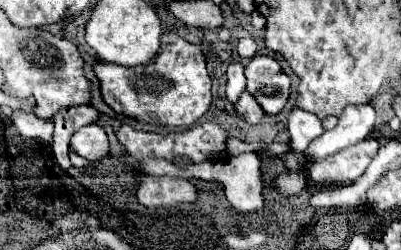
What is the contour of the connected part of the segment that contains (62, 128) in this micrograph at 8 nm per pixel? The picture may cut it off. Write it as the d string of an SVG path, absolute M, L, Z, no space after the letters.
M76 105L72 109L60 109L60 113L56 113L56 117L52 117L54 121L54 143L52 143L52 151L56 161L62 165L62 169L70 169L72 163L68 159L68 143L70 137L84 125L90 125L98 119L98 111L92 105Z

